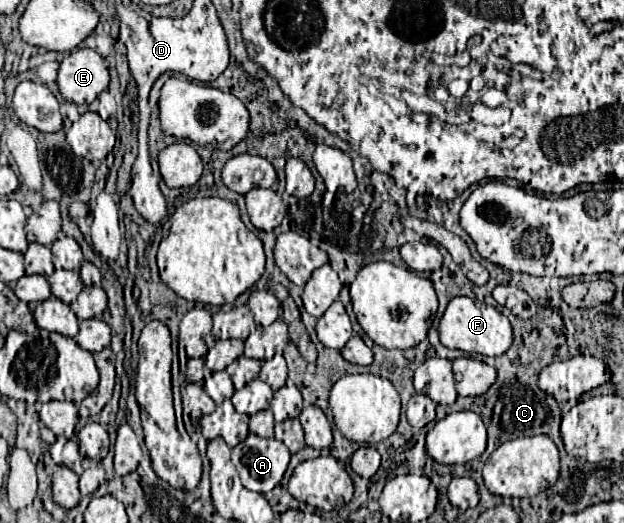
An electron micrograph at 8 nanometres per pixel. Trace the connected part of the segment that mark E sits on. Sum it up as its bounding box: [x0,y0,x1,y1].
[59,47,109,103]

